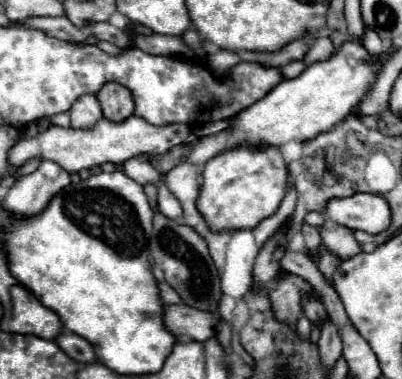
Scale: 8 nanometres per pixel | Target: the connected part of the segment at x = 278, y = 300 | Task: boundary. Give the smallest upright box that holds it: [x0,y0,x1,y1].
[266,273,314,327]

